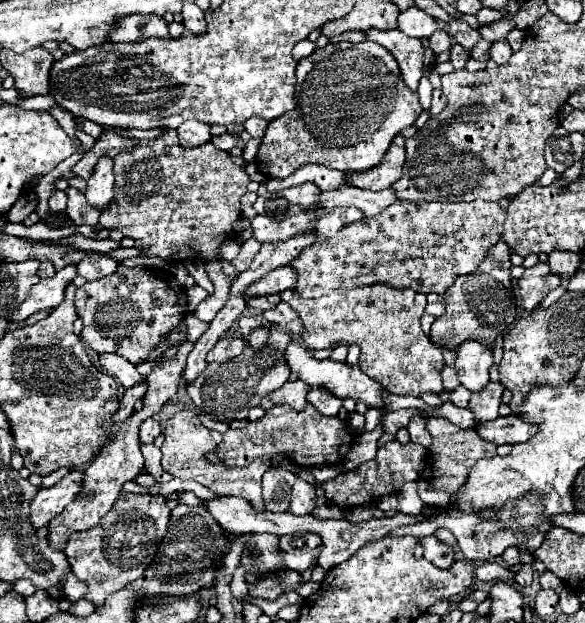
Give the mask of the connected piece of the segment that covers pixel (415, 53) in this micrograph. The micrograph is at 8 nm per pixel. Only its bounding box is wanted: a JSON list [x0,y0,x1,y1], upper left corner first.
[367,30,423,90]

